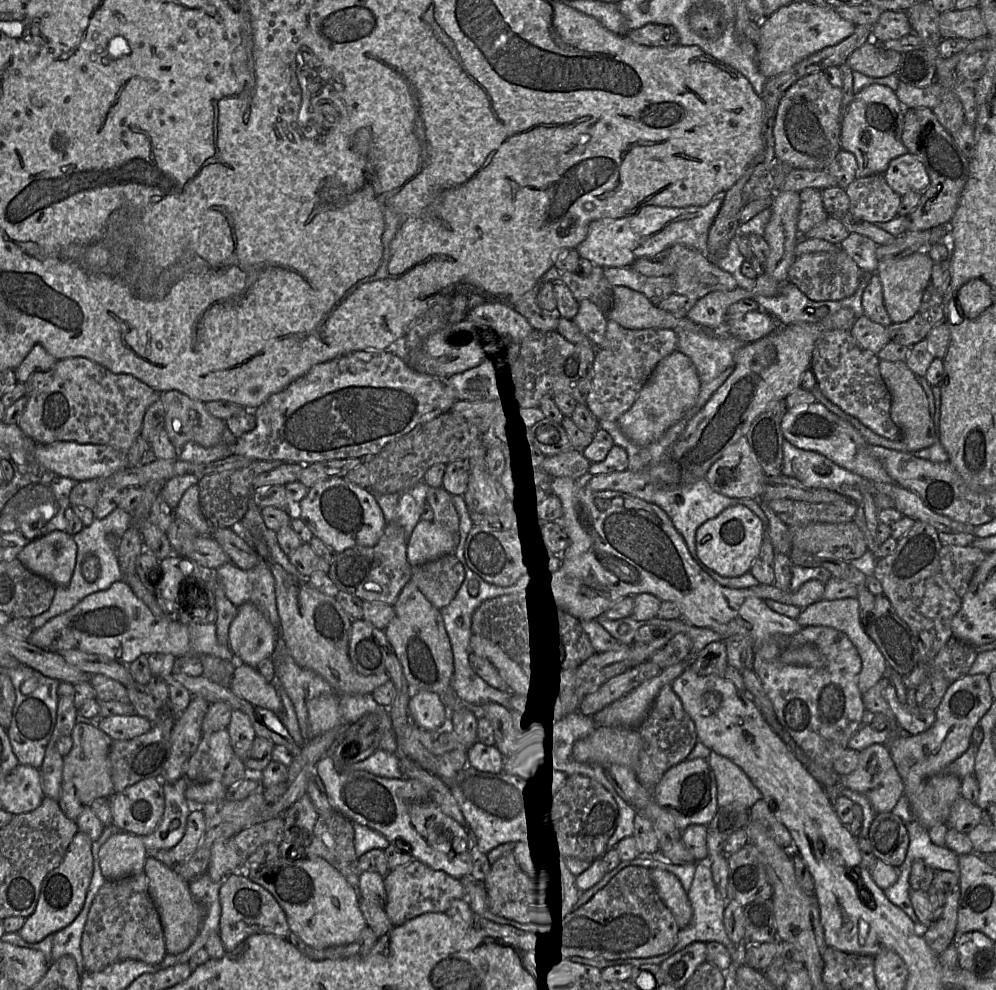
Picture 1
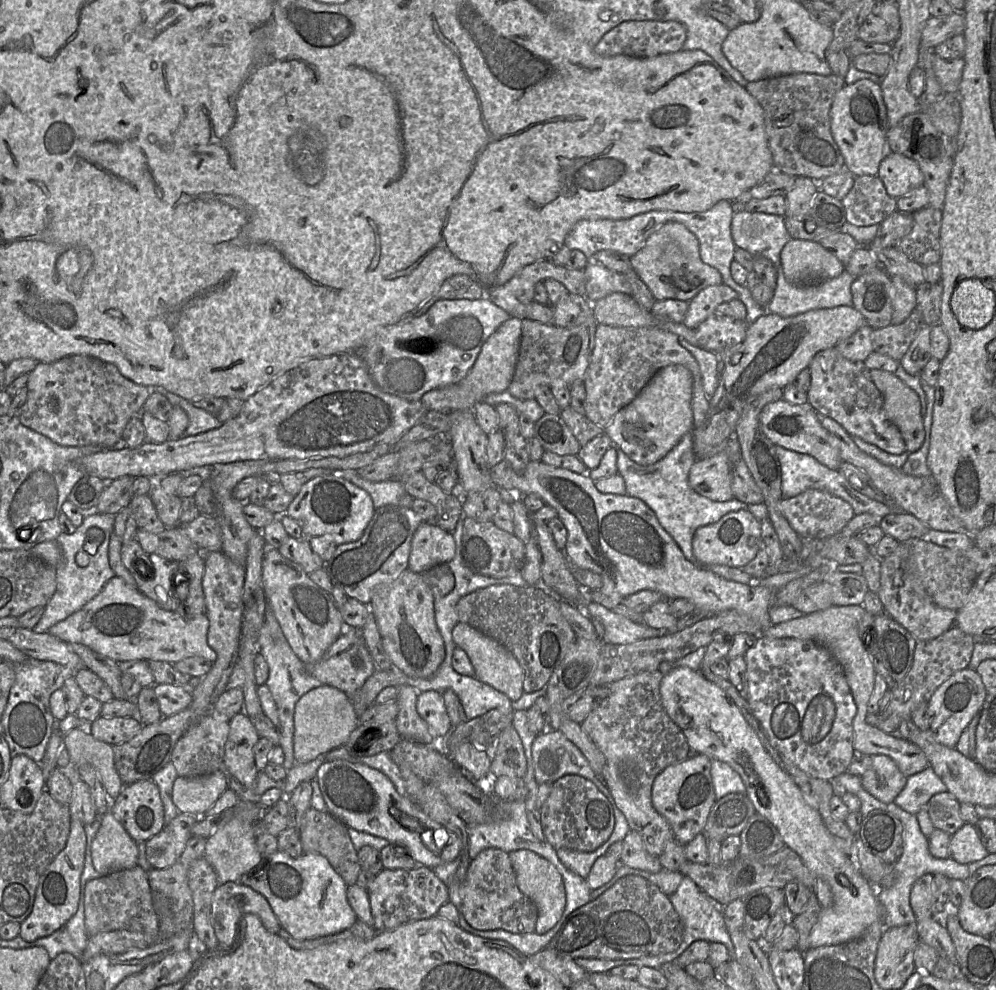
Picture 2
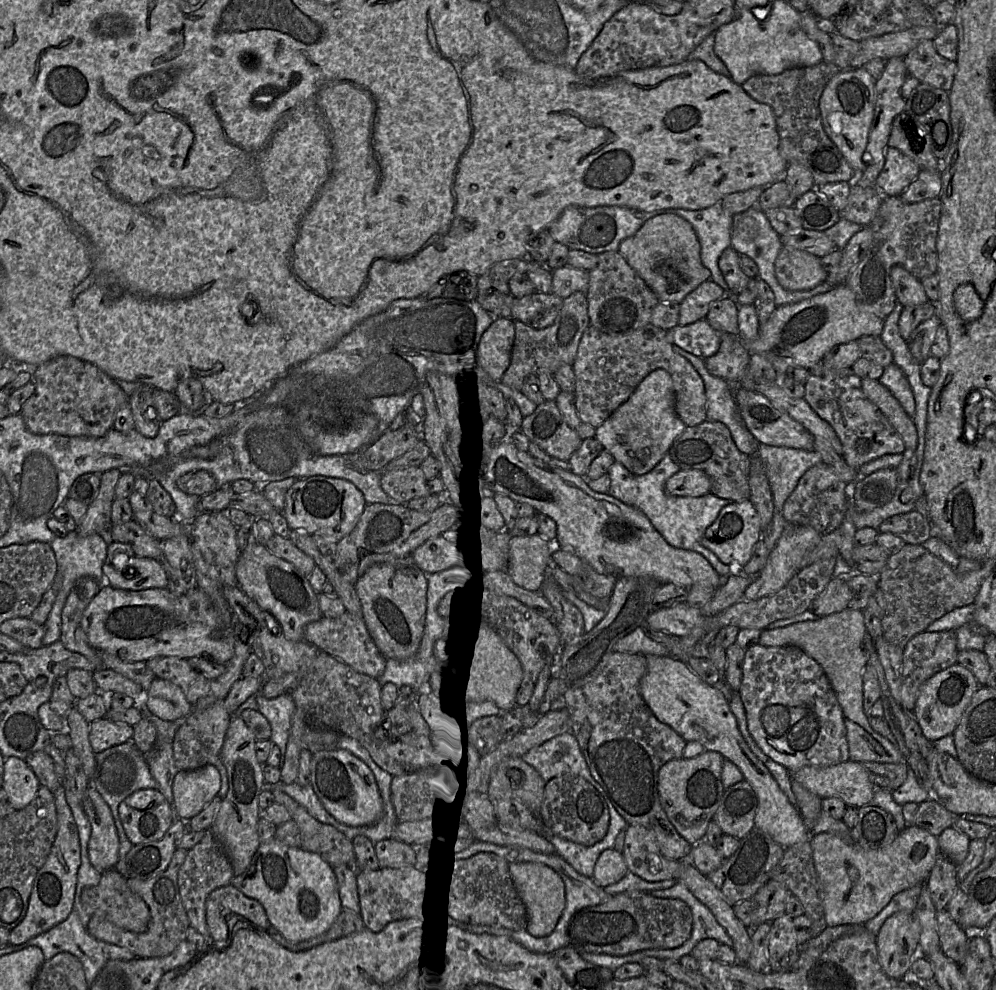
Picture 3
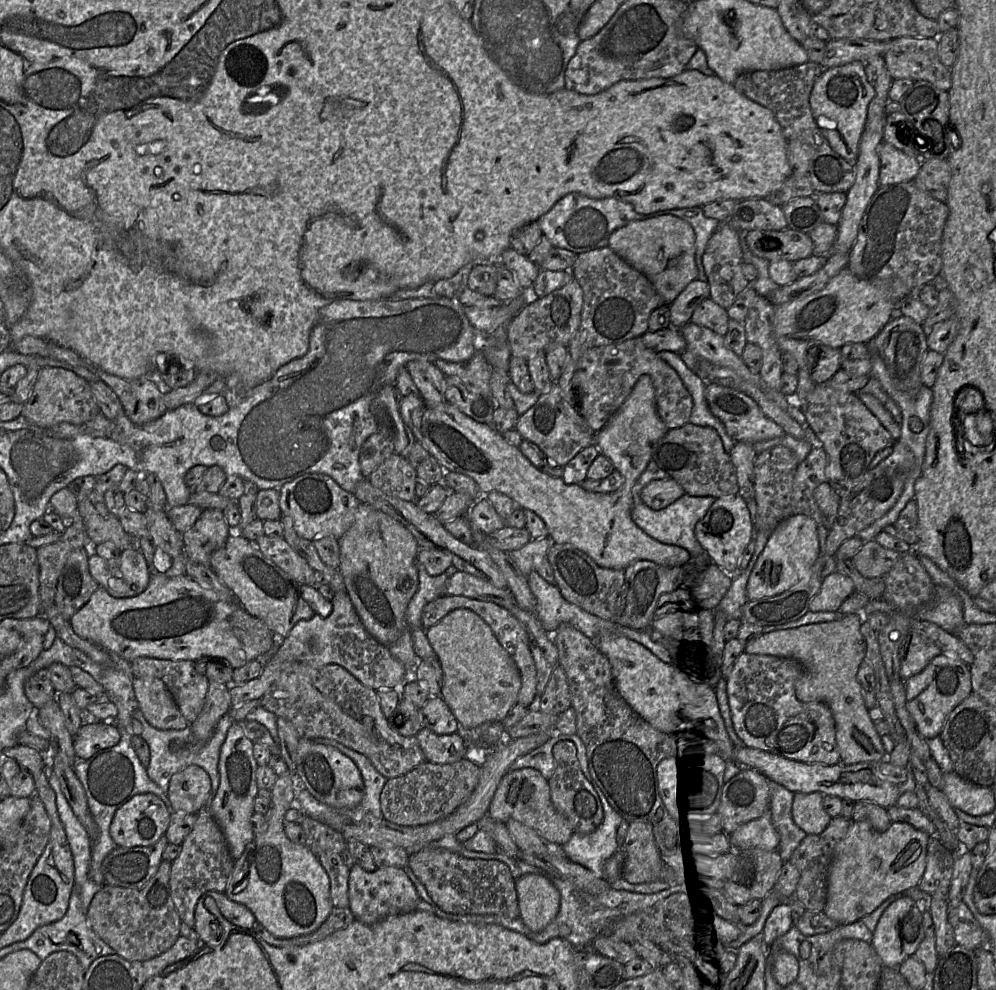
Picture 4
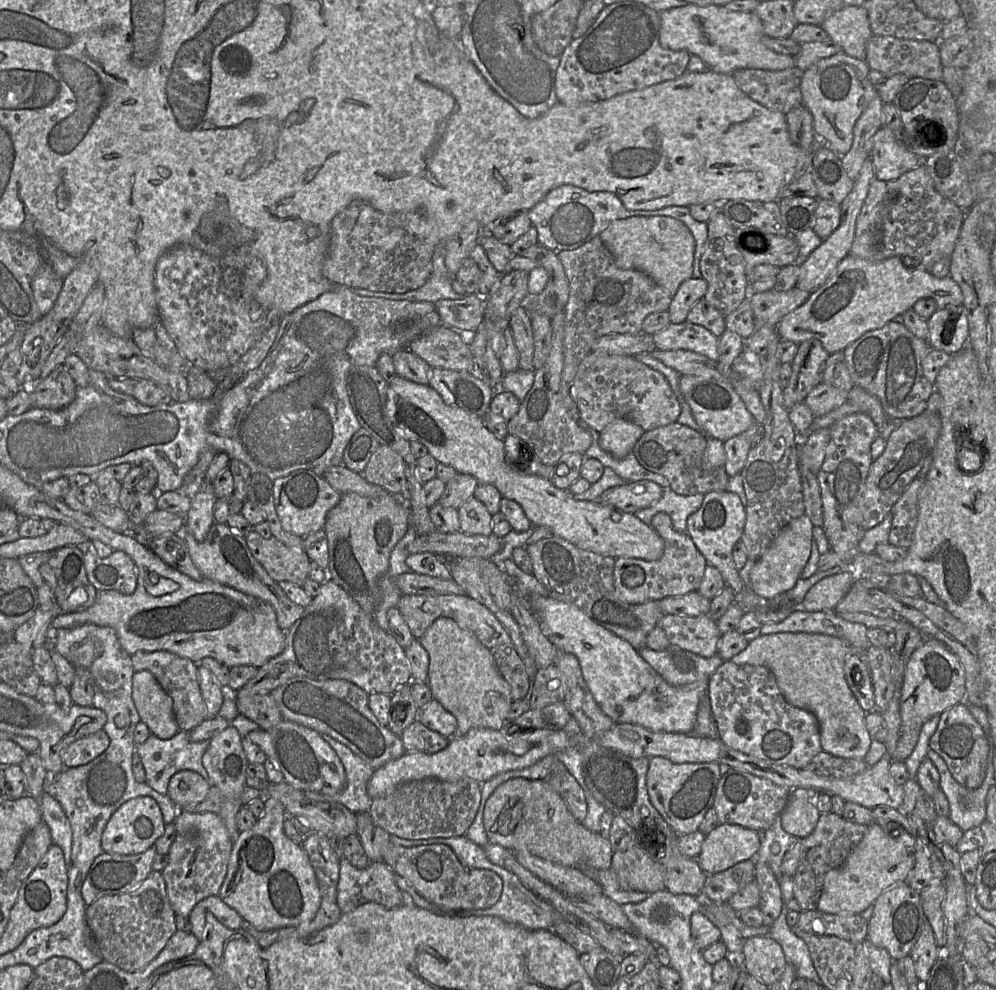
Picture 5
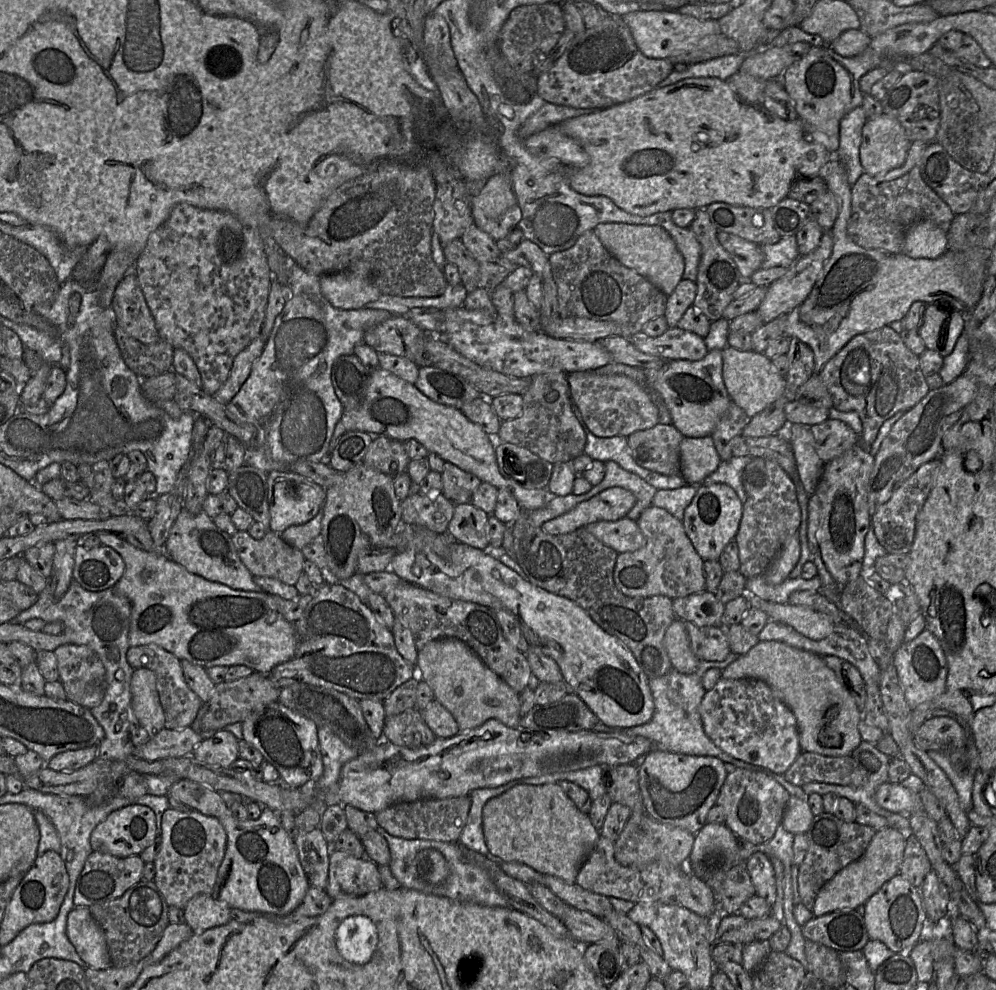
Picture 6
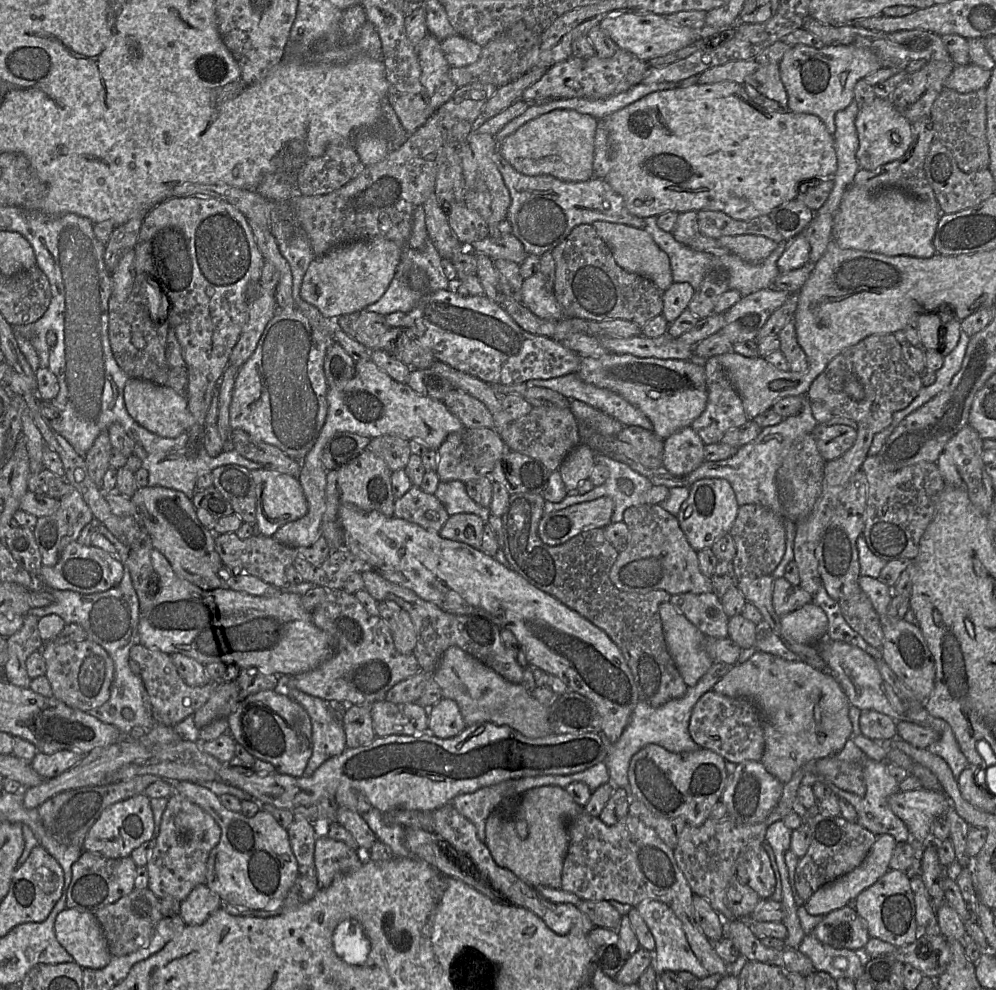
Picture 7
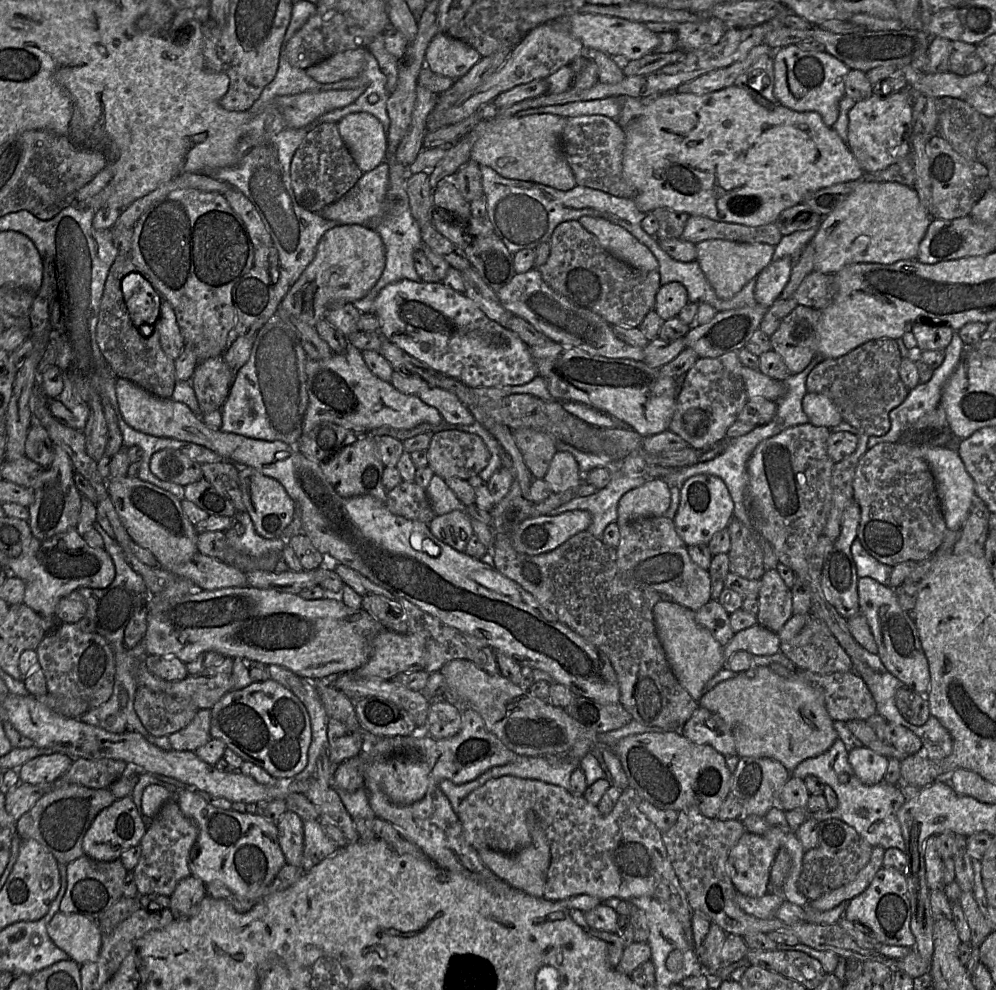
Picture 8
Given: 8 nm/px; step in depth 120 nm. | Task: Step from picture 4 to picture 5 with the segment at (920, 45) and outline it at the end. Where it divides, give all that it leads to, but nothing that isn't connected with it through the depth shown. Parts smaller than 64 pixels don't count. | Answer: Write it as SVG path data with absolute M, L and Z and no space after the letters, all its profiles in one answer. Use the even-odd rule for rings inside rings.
M872 35L866 44L865 63L869 69L882 73L885 78L895 74L904 74L908 78L941 81L943 75L938 42L934 41Z

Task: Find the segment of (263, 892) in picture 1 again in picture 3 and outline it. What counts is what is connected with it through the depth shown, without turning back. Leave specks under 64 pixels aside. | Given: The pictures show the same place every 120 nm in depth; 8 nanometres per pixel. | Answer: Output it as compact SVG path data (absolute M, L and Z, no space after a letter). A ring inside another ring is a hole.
M232 885L212 891L206 900L205 908L207 926L216 947L227 946L229 942L227 915L239 915L263 930L271 928L261 903L245 896Z

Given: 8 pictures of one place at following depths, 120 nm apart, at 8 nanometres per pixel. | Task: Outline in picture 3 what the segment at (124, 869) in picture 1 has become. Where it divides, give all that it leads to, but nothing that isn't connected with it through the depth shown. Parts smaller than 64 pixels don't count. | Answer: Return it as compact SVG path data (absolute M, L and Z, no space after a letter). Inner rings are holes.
M94 787L87 788L81 805L91 824L89 861L103 874L114 869L120 859L120 842L115 821L110 807Z

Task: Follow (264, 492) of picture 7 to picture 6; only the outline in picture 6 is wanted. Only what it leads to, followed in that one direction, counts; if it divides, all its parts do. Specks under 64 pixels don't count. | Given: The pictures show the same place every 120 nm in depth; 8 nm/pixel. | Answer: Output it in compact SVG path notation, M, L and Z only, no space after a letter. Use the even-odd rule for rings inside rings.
M271 471L267 474L270 531L281 534L288 527L312 520L322 508L326 489L308 478L291 471Z

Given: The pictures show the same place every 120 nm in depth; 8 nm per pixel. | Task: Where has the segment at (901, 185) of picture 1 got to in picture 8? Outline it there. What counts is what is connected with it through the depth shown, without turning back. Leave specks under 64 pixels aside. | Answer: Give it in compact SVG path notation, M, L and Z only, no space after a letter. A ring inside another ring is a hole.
M908 89L855 102L848 113L848 147L865 172L884 170L902 160L911 148L913 99Z

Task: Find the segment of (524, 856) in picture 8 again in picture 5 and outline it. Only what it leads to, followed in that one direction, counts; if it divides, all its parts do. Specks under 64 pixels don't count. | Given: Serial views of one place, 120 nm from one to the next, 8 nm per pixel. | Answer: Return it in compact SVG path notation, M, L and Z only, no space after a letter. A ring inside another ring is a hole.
M514 778L498 786L486 802L483 823L489 843L511 851L527 851L553 863L578 868L594 880L593 868L605 870L610 868L612 863L614 851L609 838L588 830L578 822L569 812L560 795L545 780Z

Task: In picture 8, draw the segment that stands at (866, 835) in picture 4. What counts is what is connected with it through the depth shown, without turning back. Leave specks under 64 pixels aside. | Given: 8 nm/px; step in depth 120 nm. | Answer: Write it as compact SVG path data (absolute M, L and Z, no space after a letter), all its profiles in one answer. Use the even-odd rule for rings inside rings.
M873 847L869 862L853 881L808 903L818 911L828 911L840 904L846 904L870 885L878 870L883 867L884 853L885 849L883 847Z

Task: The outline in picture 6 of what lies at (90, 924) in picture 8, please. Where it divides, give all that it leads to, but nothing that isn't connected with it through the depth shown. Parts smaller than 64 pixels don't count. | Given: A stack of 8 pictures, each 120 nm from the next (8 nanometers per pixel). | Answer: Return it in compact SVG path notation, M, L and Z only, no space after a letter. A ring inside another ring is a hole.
M74 907L68 913L66 934L87 968L105 970L111 966L105 935L89 908Z

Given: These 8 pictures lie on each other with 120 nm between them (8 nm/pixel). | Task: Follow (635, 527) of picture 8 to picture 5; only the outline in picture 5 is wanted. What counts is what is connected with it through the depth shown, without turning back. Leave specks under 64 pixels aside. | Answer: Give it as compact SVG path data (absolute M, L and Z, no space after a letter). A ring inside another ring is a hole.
M663 512L653 516L650 526L664 541L664 553L659 560L620 557L615 560L614 585L622 600L630 604L660 601L678 597L699 589L708 563L688 533L674 530L671 518Z

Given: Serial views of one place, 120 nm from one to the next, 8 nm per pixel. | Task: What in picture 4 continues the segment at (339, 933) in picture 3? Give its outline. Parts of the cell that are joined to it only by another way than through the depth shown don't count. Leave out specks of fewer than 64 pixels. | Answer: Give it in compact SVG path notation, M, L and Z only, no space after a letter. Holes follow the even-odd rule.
M333 907L327 919L314 932L303 936L284 938L284 940L279 938L279 942L283 943L284 947L302 946L315 943L327 938L339 930L345 929L355 920L354 915L348 907Z

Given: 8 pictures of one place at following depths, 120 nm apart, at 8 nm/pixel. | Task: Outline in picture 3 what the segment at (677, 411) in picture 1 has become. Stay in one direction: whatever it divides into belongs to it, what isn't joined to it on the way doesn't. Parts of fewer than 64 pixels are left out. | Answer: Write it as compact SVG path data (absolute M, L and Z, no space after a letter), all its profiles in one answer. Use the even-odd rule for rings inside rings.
M663 369L650 372L636 387L631 396L621 404L599 427L597 439L632 474L650 472L666 455L673 442L685 430L685 423L675 411L675 393L671 375Z

